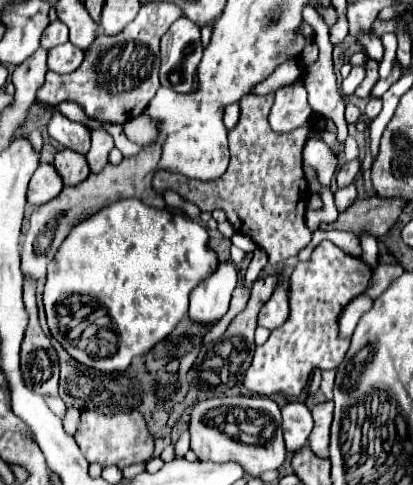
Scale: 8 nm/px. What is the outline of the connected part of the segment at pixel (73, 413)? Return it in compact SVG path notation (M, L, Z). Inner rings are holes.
M67 406L67 412L63 416L63 428L67 430L67 434L75 434L79 424L79 410L73 406Z

